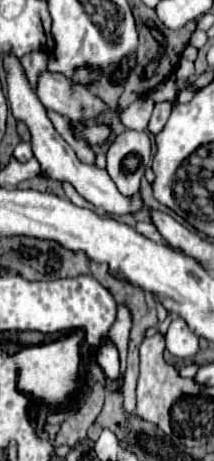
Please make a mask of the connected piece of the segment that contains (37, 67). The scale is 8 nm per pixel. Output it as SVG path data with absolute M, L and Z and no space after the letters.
M31 51L31 55L23 55L23 59L21 59L21 65L23 65L23 69L25 69L25 73L27 73L29 83L33 85L33 89L37 85L37 75L43 69L47 69L47 57L49 55L45 51Z

